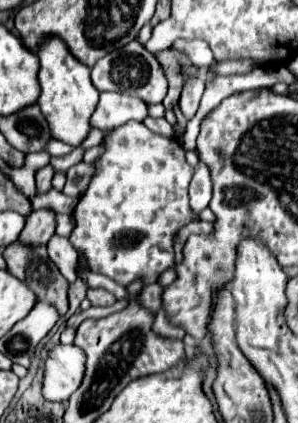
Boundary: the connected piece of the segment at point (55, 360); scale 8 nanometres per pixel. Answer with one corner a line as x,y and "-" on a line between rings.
58,344
50,350
44,370
44,390
46,400
66,402
74,394
84,378
86,354
74,344

